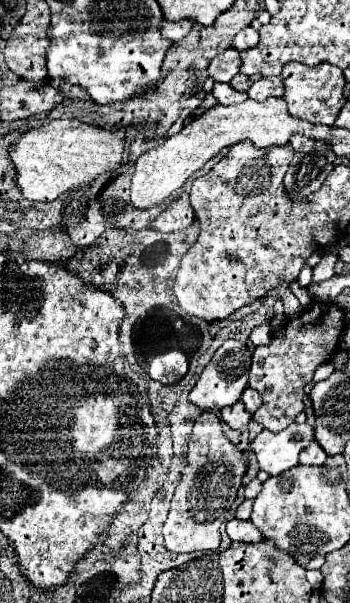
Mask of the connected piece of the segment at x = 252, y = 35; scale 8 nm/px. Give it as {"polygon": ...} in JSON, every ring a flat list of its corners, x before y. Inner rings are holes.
{"polygon":[[247,26,245,30,239,30,233,36,233,48,237,48,237,50,247,50,247,48,255,46,257,42,259,42,259,34,251,26]]}

